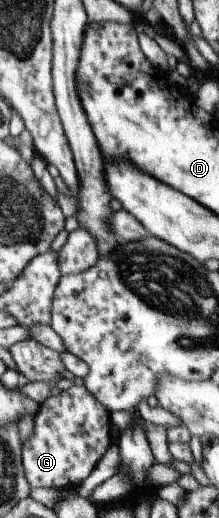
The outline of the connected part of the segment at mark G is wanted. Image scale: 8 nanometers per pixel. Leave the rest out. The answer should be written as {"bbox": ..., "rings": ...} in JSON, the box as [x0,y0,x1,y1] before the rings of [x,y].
{"bbox":[22,384,113,489],"rings":[[[79,384],[73,385],[62,391],[57,396],[49,396],[43,404],[39,405],[39,410],[34,418],[33,432],[25,440],[22,446],[22,463],[27,482],[32,488],[58,488],[71,489],[78,487],[91,472],[97,463],[104,457],[107,449],[113,443],[111,428],[112,418],[103,404]]]}

